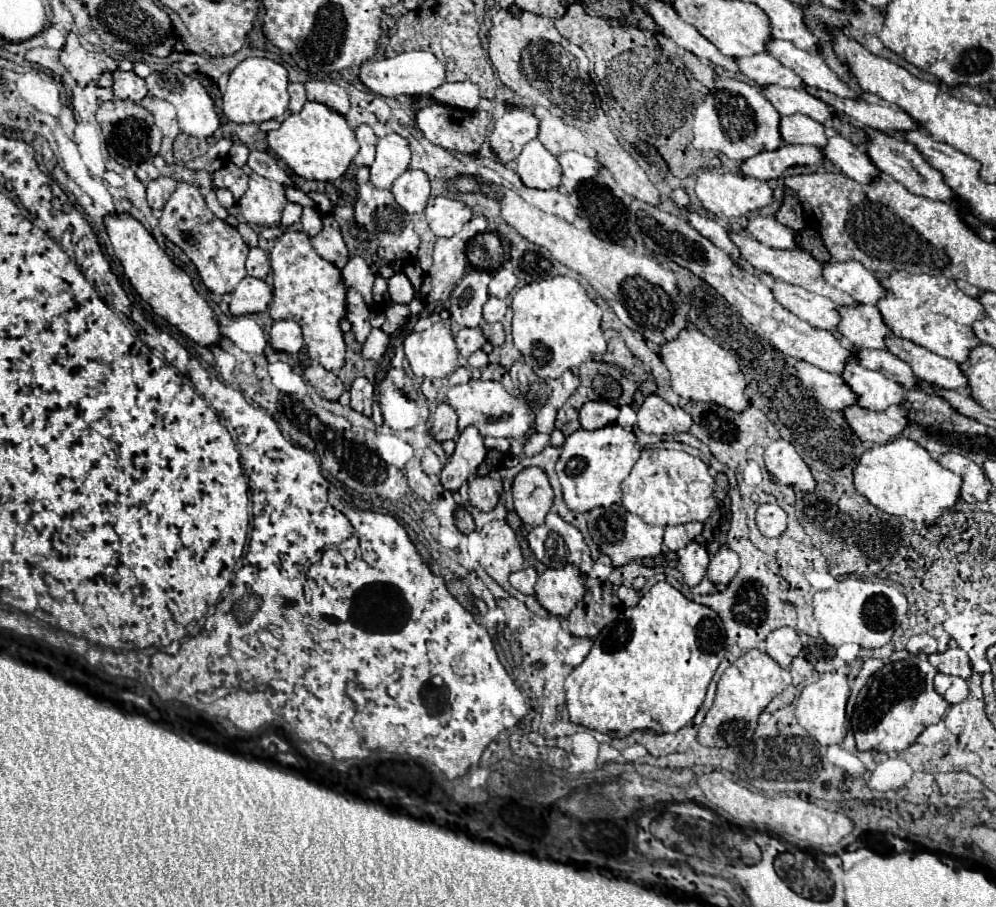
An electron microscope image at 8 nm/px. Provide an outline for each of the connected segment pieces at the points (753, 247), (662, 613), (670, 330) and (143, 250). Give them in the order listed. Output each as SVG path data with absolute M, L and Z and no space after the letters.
M731 232L731 240L739 246L741 250L741 258L745 262L749 262L755 270L761 270L769 276L773 276L775 280L781 280L781 282L787 282L787 284L793 284L793 286L801 286L813 294L821 294L821 296L827 296L827 298L833 298L837 304L845 304L845 294L835 290L833 286L829 286L823 278L823 264L817 262L809 252L805 250L775 250L775 248L767 248L763 246L761 242L757 242L751 234L747 232L741 232L741 234L735 234Z
M657 582L641 596L637 606L625 608L615 622L601 630L601 634L593 640L593 648L587 658L567 676L565 690L569 718L573 724L609 734L611 738L625 738L637 728L677 732L695 718L723 656L725 630L719 616L711 608L687 600L671 584Z
M473 178L457 180L453 182L453 186L457 190L481 190L497 198L503 206L501 214L509 226L513 226L529 242L547 248L551 256L561 264L579 272L593 286L593 290L613 308L613 312L625 326L635 332L641 332L643 338L651 340L653 344L663 346L665 342L677 338L677 334L689 326L689 306L685 306L677 290L677 278L671 270L665 270L657 262L657 258L649 254L633 254L621 244L605 242L589 230L579 230L563 218L545 214L543 210L523 202L523 198L517 196L513 190L495 184L485 184Z
M113 214L105 218L105 230L113 244L115 256L121 260L123 270L139 292L139 296L153 308L155 314L165 318L169 324L179 328L199 346L217 346L221 342L219 322L211 306L195 290L191 278L159 248L155 238L129 214Z

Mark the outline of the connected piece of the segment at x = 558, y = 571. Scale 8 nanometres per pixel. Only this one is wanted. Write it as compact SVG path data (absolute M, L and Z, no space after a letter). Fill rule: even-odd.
M577 566L547 568L535 584L535 598L557 616L567 616L573 606L585 596L585 576Z

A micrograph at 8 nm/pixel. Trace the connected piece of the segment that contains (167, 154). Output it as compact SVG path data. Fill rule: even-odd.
M145 96L139 104L153 114L155 124L157 124L159 130L163 132L163 140L161 140L161 150L159 150L159 154L165 158L165 162L171 164L171 162L173 162L171 144L173 144L173 140L175 140L175 136L177 136L177 132L179 132L173 104L165 102L165 100L159 100L159 98L153 98L153 96Z

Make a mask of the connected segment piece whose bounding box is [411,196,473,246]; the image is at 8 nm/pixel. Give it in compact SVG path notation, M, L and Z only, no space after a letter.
M437 196L437 198L429 198L427 208L423 212L411 214L411 222L413 222L413 230L419 236L419 246L421 246L421 240L425 238L427 242L427 236L429 238L433 236L435 238L433 242L436 242L436 236L457 234L465 226L465 222L471 220L471 216L473 216L471 208L461 200Z

